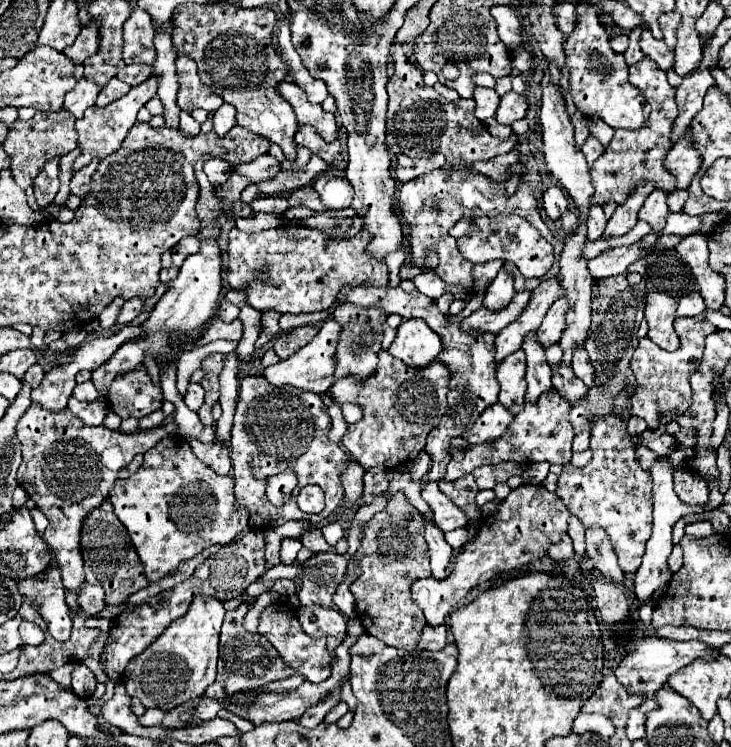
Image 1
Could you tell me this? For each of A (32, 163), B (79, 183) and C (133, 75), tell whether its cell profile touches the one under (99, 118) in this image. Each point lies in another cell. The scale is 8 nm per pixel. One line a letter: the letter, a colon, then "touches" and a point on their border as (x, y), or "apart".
A: touches (76, 131)
B: touches (86, 164)
C: touches (142, 81)

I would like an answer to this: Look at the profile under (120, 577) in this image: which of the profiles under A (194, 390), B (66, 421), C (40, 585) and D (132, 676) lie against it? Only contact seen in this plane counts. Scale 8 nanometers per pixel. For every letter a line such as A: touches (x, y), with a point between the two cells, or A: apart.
A: apart
B: touches (79, 540)
C: apart
D: apart

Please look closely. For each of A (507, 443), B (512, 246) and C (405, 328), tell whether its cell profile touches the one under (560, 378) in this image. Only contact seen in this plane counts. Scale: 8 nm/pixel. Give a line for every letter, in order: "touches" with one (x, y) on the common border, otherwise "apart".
A: touches (562, 396)
B: apart
C: apart

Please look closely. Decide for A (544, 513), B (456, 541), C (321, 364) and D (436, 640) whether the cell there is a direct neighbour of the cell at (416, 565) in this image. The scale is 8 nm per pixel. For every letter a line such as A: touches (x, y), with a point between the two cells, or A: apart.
A: touches (414, 601)
B: apart
C: apart
D: touches (420, 637)

